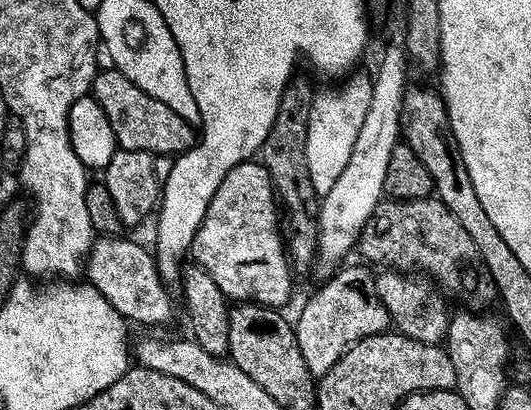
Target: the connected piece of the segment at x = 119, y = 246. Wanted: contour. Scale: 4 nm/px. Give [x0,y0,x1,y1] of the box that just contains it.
[88,236,174,326]

